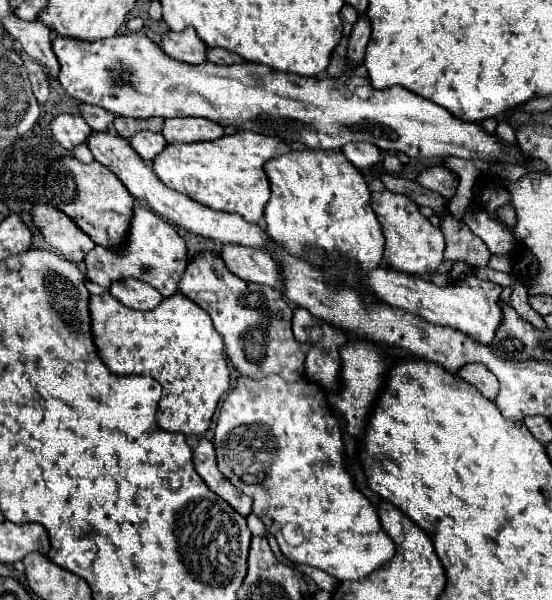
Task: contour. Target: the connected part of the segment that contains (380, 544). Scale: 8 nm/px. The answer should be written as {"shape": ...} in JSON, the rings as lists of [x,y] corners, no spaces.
{"shape":[[[239,376],[235,388],[221,404],[215,450],[219,470],[247,496],[253,498],[253,512],[263,520],[269,534],[279,542],[281,552],[299,564],[315,566],[337,580],[361,580],[391,562],[395,546],[379,524],[373,504],[355,488],[345,466],[345,446],[339,420],[331,414],[325,390],[307,378],[287,384],[271,376],[249,380]]]}

